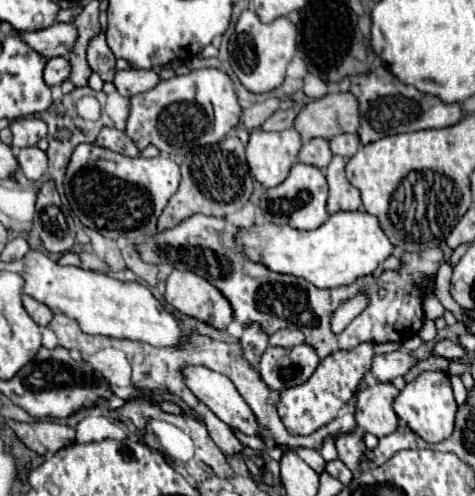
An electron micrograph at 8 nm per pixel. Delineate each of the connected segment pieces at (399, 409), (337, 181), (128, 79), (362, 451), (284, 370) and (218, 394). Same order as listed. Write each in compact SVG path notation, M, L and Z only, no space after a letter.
M440 371L420 373L412 383L408 383L400 391L400 395L394 401L394 411L396 411L398 419L406 421L408 427L428 443L444 441L448 437L448 433L452 433L456 409L458 409L458 405L456 405L454 395L452 395L450 379L446 373L440 373Z
M334 155L334 159L328 165L326 181L328 181L328 213L336 211L356 211L360 209L360 191L350 185L350 181L344 175L346 161L340 155Z
M118 71L116 73L116 79L114 79L114 85L118 89L120 95L124 97L132 97L132 95L138 95L138 93L146 93L150 89L154 89L158 85L160 77L156 71Z
M352 429L348 433L342 433L336 437L336 451L338 451L338 459L350 469L356 471L366 455L366 445L364 439L360 435L358 429Z
M304 343L292 349L268 347L260 359L258 371L270 389L288 389L308 381L316 367L316 351Z
M188 365L188 367L182 369L182 379L184 379L186 387L188 387L218 419L222 419L226 425L230 425L230 427L234 427L234 429L240 429L240 431L246 433L246 435L260 435L262 429L260 429L258 421L256 421L256 415L252 413L252 409L248 407L248 403L242 399L242 395L238 393L238 389L234 387L234 383L232 383L228 377L216 373L216 371L208 369L208 367L202 367L202 365Z

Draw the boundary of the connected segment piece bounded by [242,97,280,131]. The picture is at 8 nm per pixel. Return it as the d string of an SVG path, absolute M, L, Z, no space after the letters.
M270 97L270 99L262 101L262 103L256 103L256 105L248 107L248 109L244 109L244 113L242 113L242 123L244 123L246 131L258 129L272 113L278 111L278 107L280 107L280 99Z

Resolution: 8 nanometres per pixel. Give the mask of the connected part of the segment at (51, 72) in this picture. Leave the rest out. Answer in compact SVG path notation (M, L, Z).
M54 57L48 59L46 69L44 69L44 81L46 85L54 87L54 85L62 85L70 75L70 63L64 57Z

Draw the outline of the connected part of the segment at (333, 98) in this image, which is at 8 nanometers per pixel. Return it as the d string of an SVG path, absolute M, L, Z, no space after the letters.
M328 93L304 105L294 121L302 141L314 137L332 139L340 133L356 133L360 127L358 99L352 93Z

